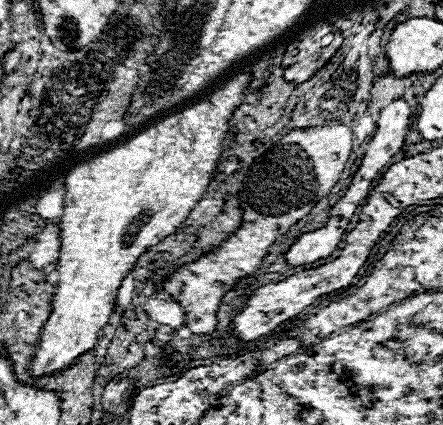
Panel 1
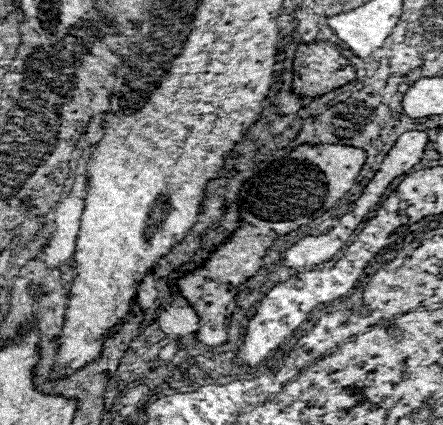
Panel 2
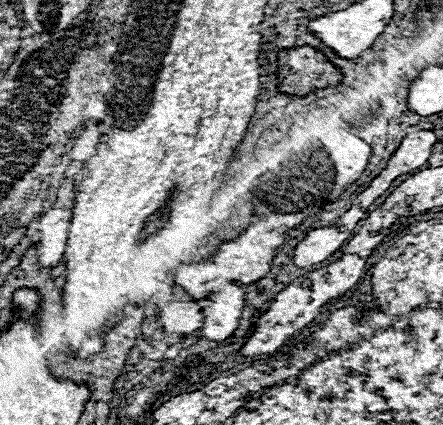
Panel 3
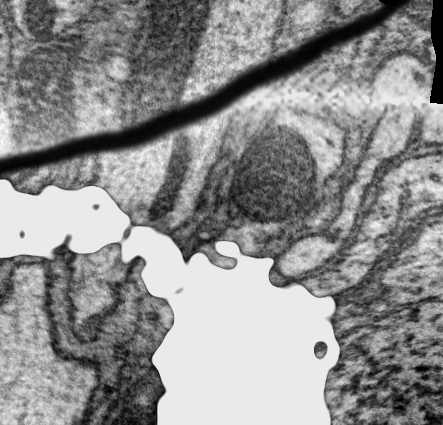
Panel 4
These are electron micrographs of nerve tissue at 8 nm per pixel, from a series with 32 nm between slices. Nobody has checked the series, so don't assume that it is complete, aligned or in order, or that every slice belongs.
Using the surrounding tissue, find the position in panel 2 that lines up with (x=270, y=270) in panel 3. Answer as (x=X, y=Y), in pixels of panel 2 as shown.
(x=256, y=268)

